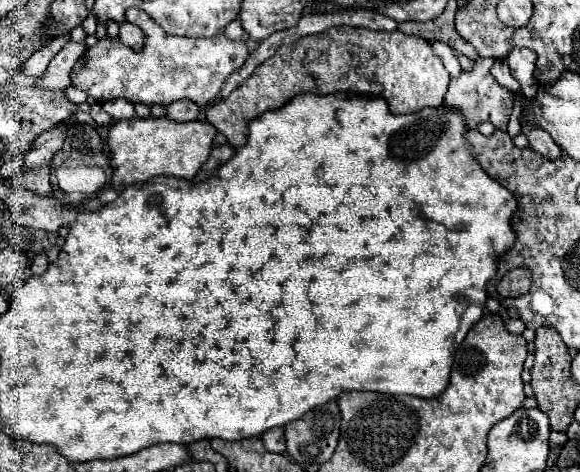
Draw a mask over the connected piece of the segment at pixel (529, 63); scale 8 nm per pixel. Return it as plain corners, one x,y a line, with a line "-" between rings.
515,47
509,53
507,61
509,61
509,67
511,67
513,77
521,83
523,95
527,99
533,99
535,93
537,93
537,83
535,83
535,77
533,77
537,53
533,53
531,49
519,49
519,47

